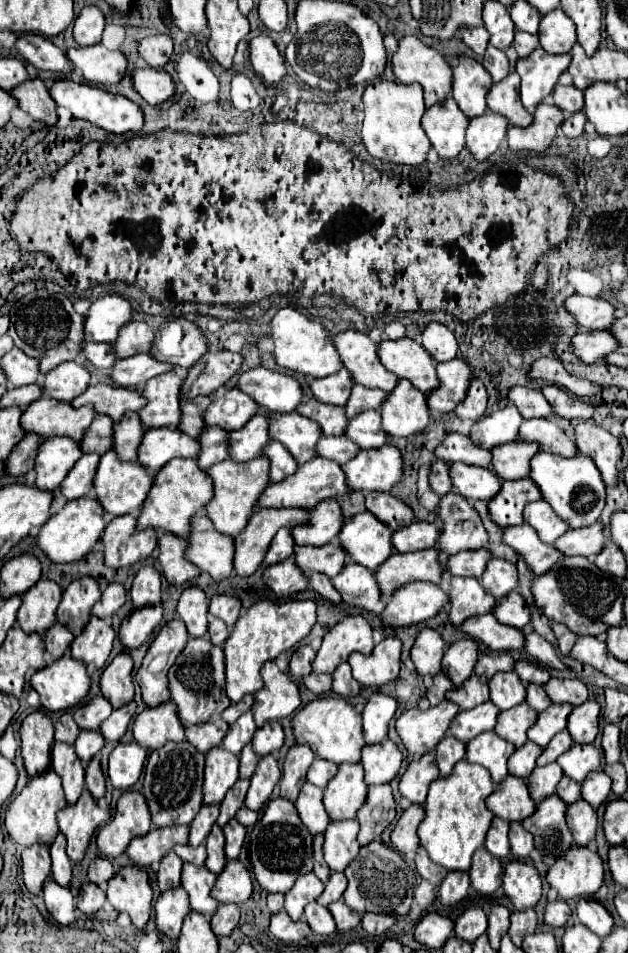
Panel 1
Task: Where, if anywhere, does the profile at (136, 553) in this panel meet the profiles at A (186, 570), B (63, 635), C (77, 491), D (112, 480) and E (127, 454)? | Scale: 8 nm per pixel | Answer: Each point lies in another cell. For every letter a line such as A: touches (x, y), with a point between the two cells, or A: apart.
A: touches (157, 539)
B: apart
C: apart
D: touches (124, 514)
E: apart

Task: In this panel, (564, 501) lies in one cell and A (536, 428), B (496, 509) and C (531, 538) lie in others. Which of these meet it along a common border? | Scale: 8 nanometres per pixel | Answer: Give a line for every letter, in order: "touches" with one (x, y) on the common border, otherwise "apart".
A: touches (558, 454)
B: touches (536, 485)
C: apart

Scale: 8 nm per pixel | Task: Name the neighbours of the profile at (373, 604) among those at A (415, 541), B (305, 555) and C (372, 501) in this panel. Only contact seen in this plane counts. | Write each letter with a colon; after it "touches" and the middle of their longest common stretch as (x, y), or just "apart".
A: apart
B: touches (339, 571)
C: apart

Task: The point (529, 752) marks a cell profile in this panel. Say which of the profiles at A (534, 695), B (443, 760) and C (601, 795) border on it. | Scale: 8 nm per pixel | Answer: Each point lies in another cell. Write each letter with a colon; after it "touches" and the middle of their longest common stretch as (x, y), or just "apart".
A: apart
B: apart
C: apart

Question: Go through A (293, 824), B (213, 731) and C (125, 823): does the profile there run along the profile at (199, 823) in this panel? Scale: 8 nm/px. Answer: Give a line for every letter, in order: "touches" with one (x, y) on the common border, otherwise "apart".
A: apart
B: apart
C: apart

